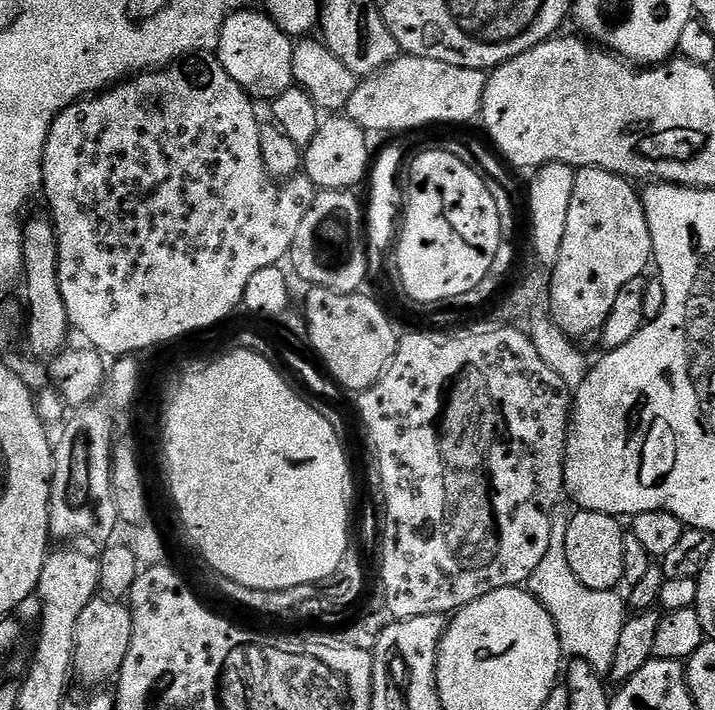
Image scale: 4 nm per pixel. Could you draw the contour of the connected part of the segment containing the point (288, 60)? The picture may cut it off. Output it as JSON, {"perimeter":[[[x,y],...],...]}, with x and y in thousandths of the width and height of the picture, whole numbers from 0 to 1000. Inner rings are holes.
{"perimeter":[[[348,8],[333,17],[323,17],[308,44],[308,52],[299,69],[301,83],[338,121],[338,127],[352,137],[354,142],[379,144],[389,132],[411,123],[411,56],[394,44],[378,27],[375,18]]]}

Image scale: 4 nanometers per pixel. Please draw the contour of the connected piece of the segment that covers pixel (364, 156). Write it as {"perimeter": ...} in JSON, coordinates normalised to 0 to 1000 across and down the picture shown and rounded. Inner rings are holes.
{"perimeter":[[[470,161],[449,173],[445,189],[439,189],[439,200],[422,214],[424,246],[441,256],[443,266],[462,270],[498,268],[503,258],[510,258],[517,242],[517,220],[515,225],[516,187],[510,186],[501,172],[488,169],[485,162]]]}

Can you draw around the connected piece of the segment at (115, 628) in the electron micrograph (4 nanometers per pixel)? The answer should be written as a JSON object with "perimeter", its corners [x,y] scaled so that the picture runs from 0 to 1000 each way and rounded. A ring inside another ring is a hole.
{"perimeter":[[[137,837],[115,859],[109,869],[109,887],[103,887],[103,932],[101,945],[105,956],[129,966],[145,966],[151,956],[166,948],[171,932],[176,932],[176,915],[182,915],[182,899],[187,893],[185,858],[178,849],[152,845],[150,839]]]}

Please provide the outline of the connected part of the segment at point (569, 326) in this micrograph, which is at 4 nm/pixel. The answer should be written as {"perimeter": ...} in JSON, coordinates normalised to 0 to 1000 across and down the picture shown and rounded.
{"perimeter":[[[841,237],[810,238],[803,251],[792,335],[786,335],[780,369],[771,379],[772,400],[764,418],[773,455],[794,475],[835,472],[853,448],[870,403],[897,393],[913,370],[901,285],[897,272],[878,259],[874,249]]]}

